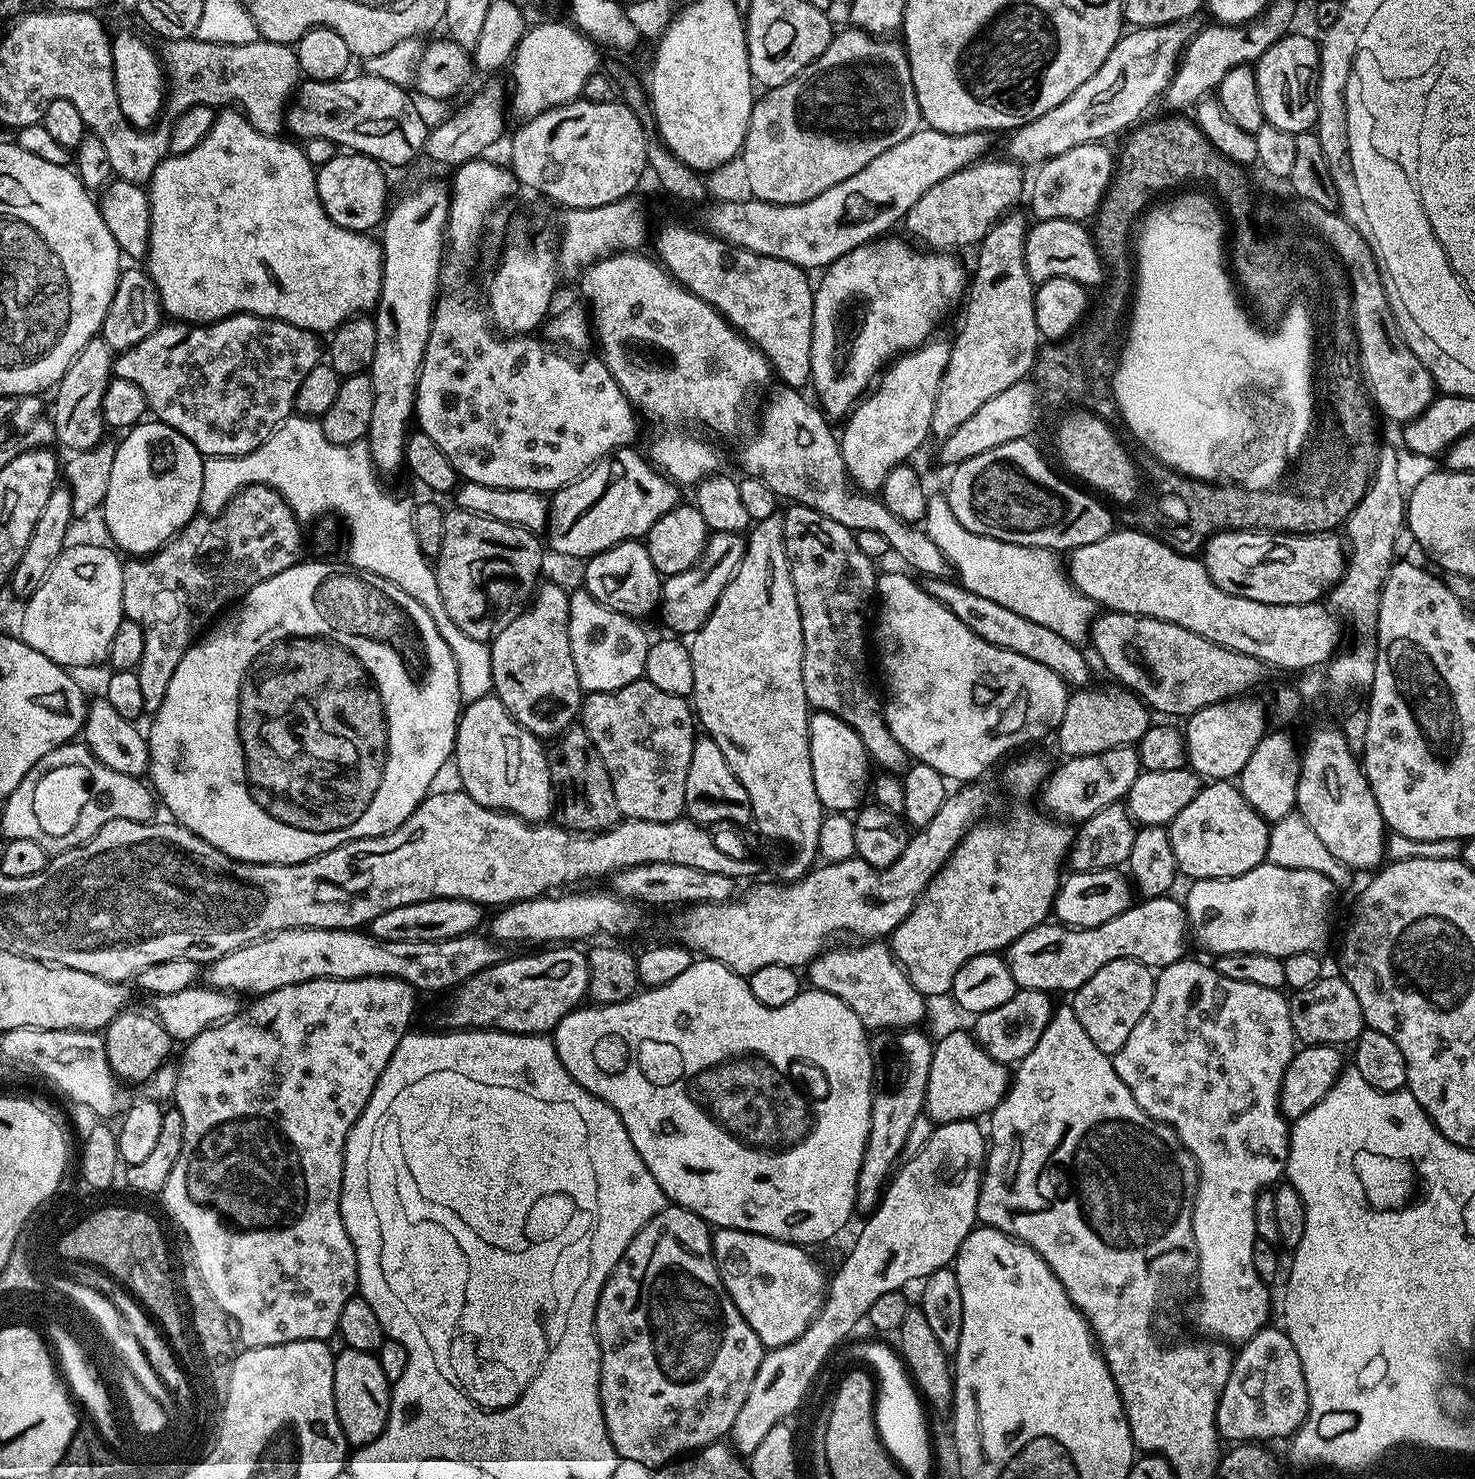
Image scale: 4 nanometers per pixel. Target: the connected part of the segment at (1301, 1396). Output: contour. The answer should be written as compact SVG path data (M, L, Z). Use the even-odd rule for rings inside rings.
M1265 1326L1235 1353L1230 1378L1222 1390L1216 1411L1216 1428L1225 1441L1268 1442L1264 1440L1272 1440L1275 1436L1288 1438L1299 1430L1308 1417L1308 1391L1306 1378L1302 1374L1302 1362L1298 1362L1298 1350L1294 1350L1294 1342L1290 1342L1287 1332L1272 1327Z

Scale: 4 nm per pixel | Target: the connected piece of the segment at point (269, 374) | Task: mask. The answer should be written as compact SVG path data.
M228 316L203 326L164 322L138 346L119 353L114 372L119 379L134 382L146 394L149 413L159 423L178 430L201 456L244 456L262 446L293 415L302 378L322 360L322 344L316 340L317 333L266 316Z

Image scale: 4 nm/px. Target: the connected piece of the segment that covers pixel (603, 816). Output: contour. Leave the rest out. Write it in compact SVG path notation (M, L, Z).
M573 726L561 732L551 744L547 753L555 823L572 832L604 832L620 823L618 798L614 798L606 762L602 762L602 754L598 754L594 742L590 742L590 734L586 734L583 726Z

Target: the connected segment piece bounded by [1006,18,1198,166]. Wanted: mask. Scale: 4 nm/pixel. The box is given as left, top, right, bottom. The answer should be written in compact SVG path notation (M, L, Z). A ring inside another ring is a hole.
M1189 18L1179 20L1177 24L1163 24L1157 28L1132 28L1125 31L1120 41L1114 46L1114 50L1110 50L1106 62L1102 62L1102 66L1098 66L1098 70L1094 70L1094 74L1090 74L1090 78L1086 78L1086 82L1082 82L1082 86L1078 86L1078 90L1074 90L1074 94L1070 94L1066 102L1054 106L1054 110L1046 110L1042 118L1023 124L1007 137L1009 138L1007 159L1021 166L1027 166L1027 164L1039 166L1054 156L1066 154L1066 150L1074 146L1108 142L1111 141L1111 136L1118 135L1119 137L1125 130L1131 129L1141 119L1139 116L1155 100L1159 101L1163 97L1168 83L1172 81L1172 75L1176 72L1176 65L1184 55L1184 49L1188 47L1188 41L1198 31L1196 22L1195 19Z

